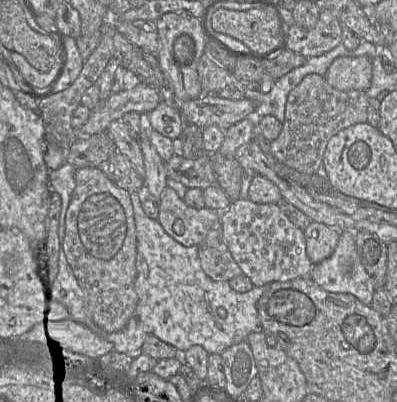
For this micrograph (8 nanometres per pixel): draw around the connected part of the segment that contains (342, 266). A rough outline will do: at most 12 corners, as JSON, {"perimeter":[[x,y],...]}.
{"perimeter":[[340,232],[333,254],[309,277],[332,293],[371,305],[375,288],[356,250]]}

